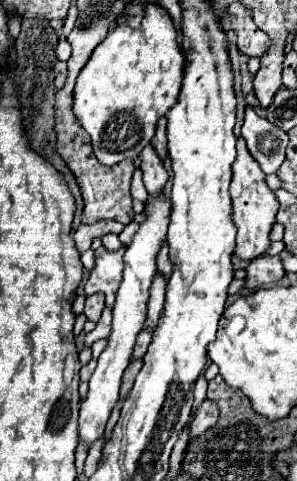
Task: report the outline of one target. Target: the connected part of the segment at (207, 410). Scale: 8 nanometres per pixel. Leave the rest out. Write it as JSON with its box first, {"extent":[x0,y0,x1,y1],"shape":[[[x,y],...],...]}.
{"extent":[189,398,219,440],"shape":[[[205,398],[205,400],[199,404],[199,408],[195,410],[195,416],[193,416],[191,424],[189,424],[189,438],[193,440],[195,436],[201,436],[205,430],[209,430],[211,426],[215,426],[217,418],[219,418],[217,402]]]}

